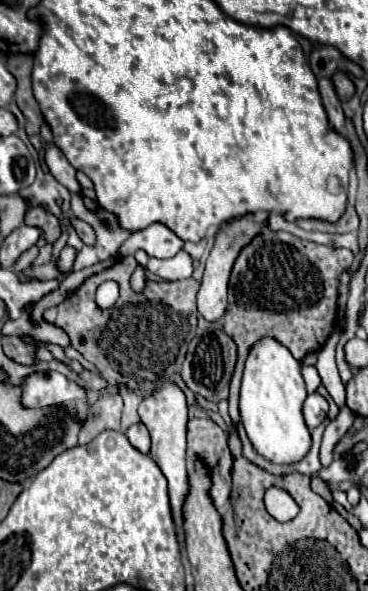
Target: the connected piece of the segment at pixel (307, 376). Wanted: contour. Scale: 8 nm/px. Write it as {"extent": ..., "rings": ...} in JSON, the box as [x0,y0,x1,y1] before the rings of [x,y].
{"extent":[302,367,320,393],"rings":[[[302,367],[302,375],[304,375],[304,381],[306,381],[306,391],[314,393],[320,385],[320,377],[318,377],[316,367]]]}

